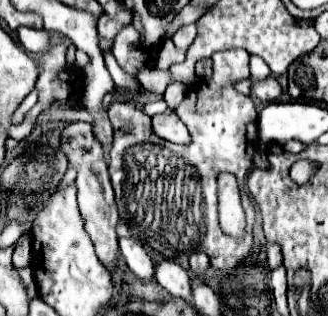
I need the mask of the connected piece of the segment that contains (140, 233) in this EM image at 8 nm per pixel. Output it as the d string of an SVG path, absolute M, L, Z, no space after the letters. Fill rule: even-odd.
M241 48L235 57L228 57L228 53L232 54L232 50L212 55L213 75L201 79L175 110L193 134L189 145L173 145L157 139L151 131L149 117L133 103L113 103L109 107L109 119L115 127L109 175L121 221L129 225L131 233L143 245L157 253L165 253L165 259L177 259L181 253L205 251L213 269L223 273L233 271L251 253L255 223L255 207L247 191L247 175L253 169L253 155L247 153L247 130L255 128L257 111L253 99L235 89L237 81L250 77L250 54ZM221 171L233 173L239 181L247 215L245 247L227 237L217 223L217 173Z

